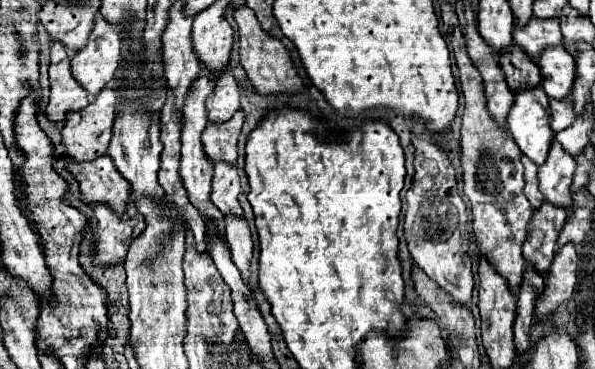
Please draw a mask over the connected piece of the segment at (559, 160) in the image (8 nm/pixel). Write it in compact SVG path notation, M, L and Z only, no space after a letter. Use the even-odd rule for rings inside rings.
M556 139L552 141L552 149L548 153L548 161L538 167L538 183L540 191L546 201L572 209L572 195L570 195L570 183L574 177L576 161L572 155L564 153L560 145L556 145Z

